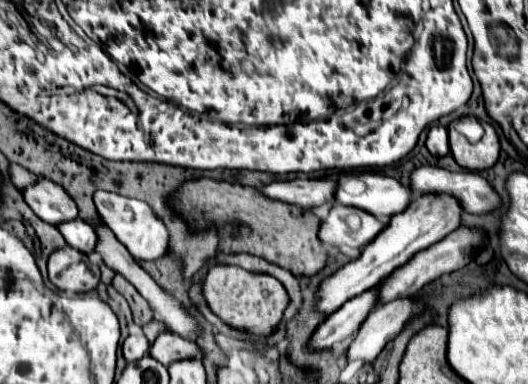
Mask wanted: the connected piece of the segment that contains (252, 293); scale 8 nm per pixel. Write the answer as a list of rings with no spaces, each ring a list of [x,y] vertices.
[[[213,264],[205,276],[205,298],[209,308],[227,324],[235,328],[249,330],[253,334],[271,334],[277,322],[283,316],[283,310],[289,304],[289,296],[283,288],[283,284],[261,272],[245,272],[245,268],[237,266],[221,266]]]

